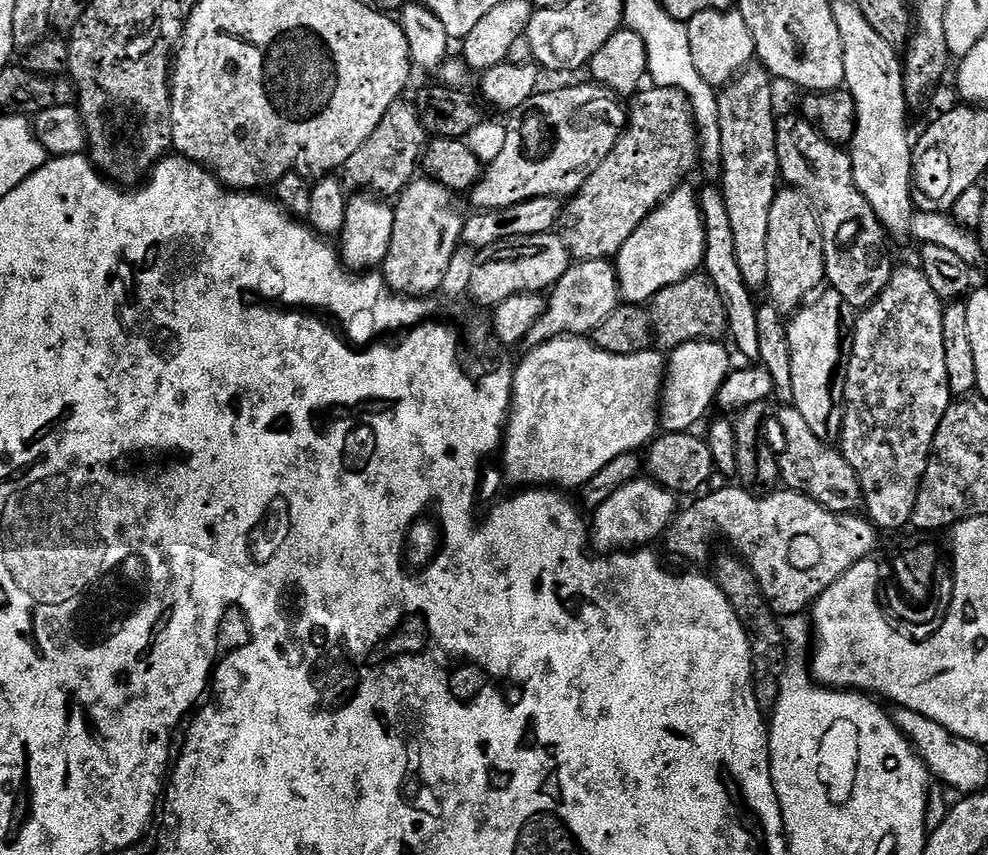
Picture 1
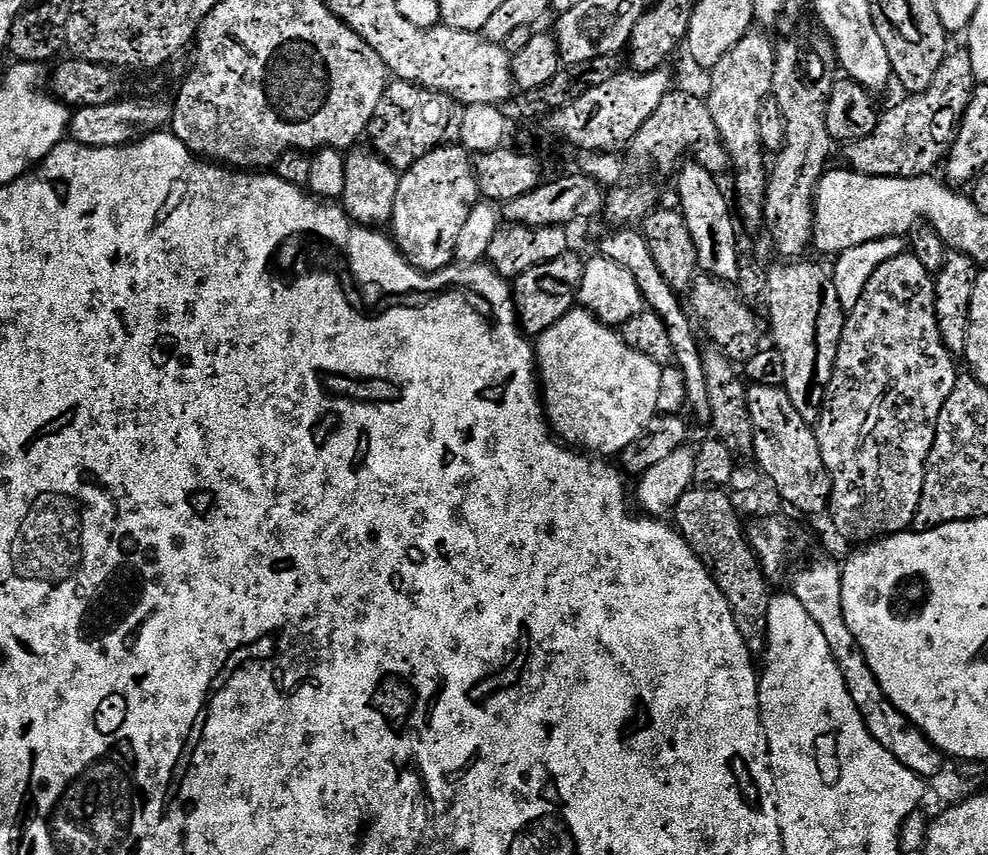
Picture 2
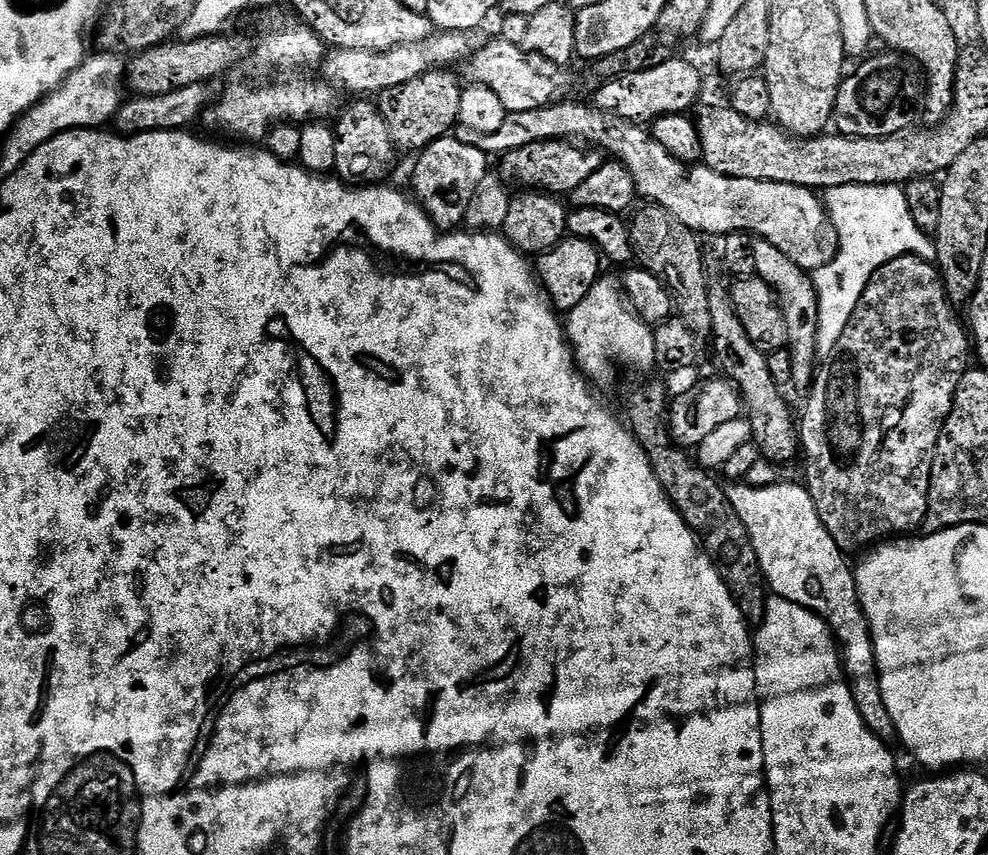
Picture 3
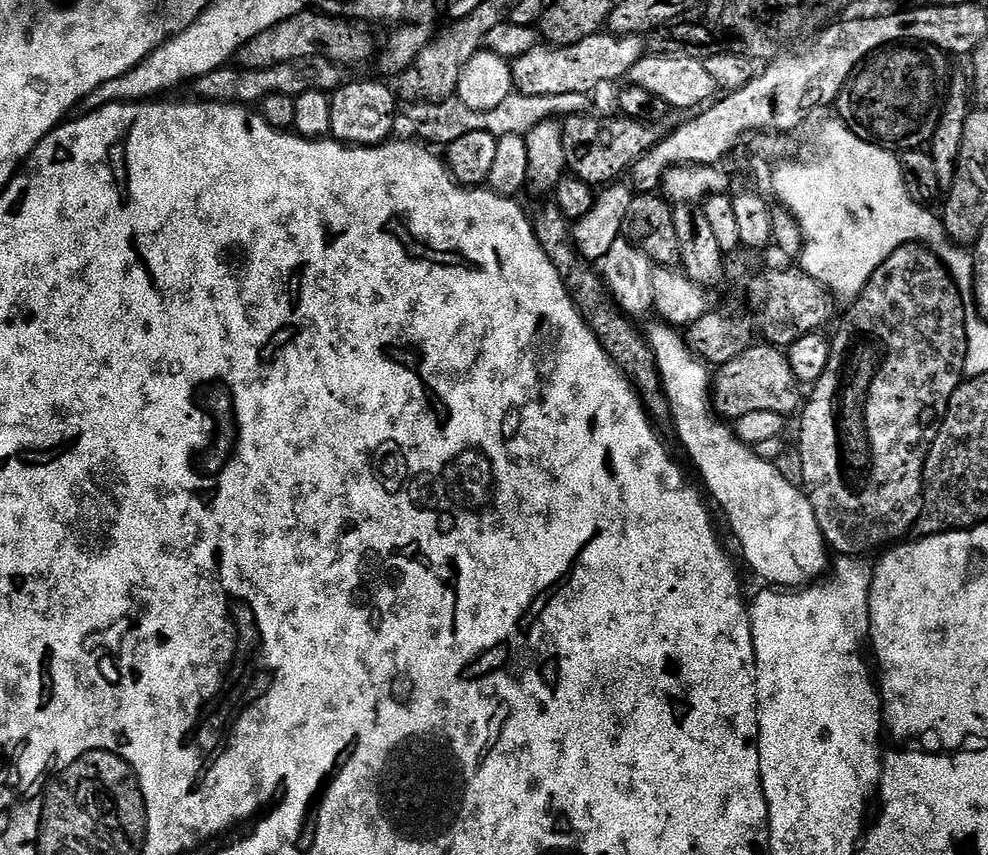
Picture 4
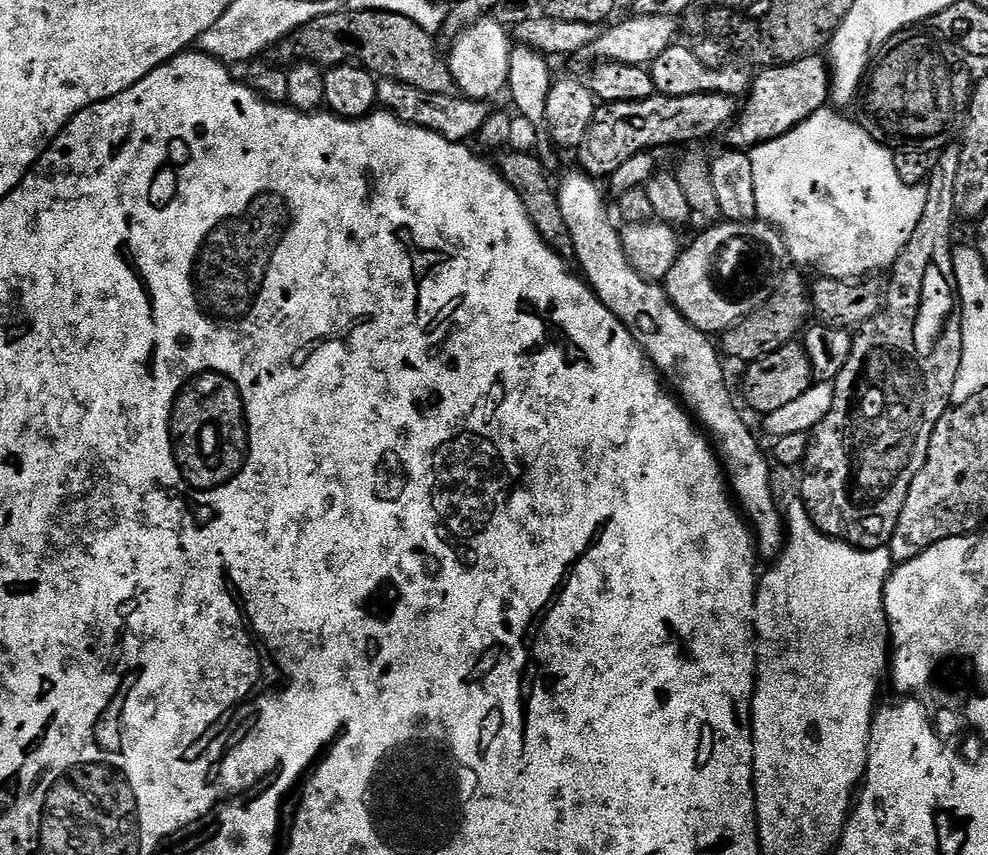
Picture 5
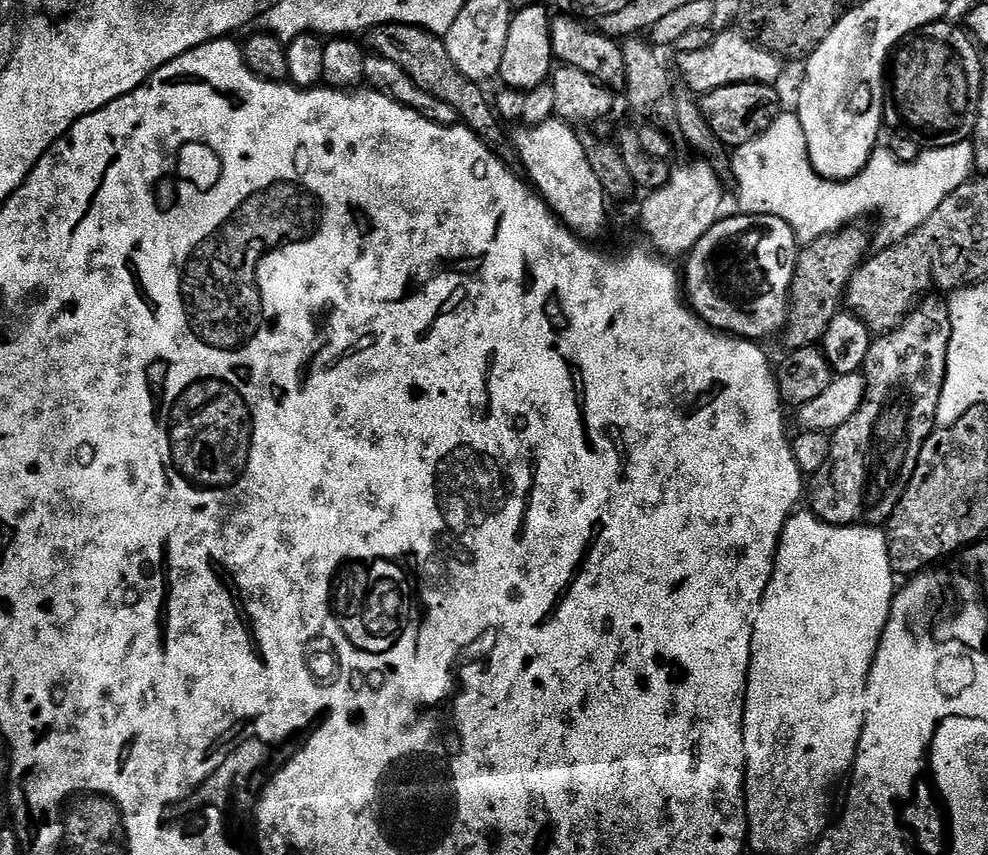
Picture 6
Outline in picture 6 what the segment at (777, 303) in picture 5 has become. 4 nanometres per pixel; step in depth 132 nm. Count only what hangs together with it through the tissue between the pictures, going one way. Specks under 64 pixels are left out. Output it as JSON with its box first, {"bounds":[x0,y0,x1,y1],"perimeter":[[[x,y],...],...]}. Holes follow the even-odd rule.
{"bounds":[782,226,869,350],"perimeter":[[[845,226],[838,232],[826,234],[801,247],[796,258],[796,274],[792,283],[788,323],[782,329],[782,337],[784,336],[784,344],[788,350],[811,348],[823,341],[830,322],[834,322],[834,318],[842,311],[842,305],[848,295],[850,278],[864,263],[869,252],[868,236],[860,229],[860,226]]]}

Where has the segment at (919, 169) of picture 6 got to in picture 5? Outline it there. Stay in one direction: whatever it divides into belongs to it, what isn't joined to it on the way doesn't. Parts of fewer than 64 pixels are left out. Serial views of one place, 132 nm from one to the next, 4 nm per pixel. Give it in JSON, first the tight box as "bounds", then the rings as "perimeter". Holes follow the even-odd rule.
{"bounds":[750,106,926,281],"perimeter":[[[828,106],[822,107],[814,114],[810,114],[810,118],[806,118],[806,122],[794,126],[794,130],[773,140],[767,140],[765,144],[758,144],[751,149],[750,155],[754,166],[754,195],[758,201],[756,215],[765,225],[775,228],[780,233],[780,238],[784,241],[787,259],[791,263],[792,260],[796,263],[793,265],[803,266],[805,269],[817,268],[820,274],[834,280],[855,281],[857,278],[868,278],[873,274],[880,274],[876,272],[882,271],[883,268],[884,271],[891,269],[892,265],[896,263],[901,248],[906,246],[906,242],[910,242],[912,229],[918,226],[918,218],[922,218],[922,206],[926,206],[926,187],[911,188],[903,185],[901,179],[898,178],[893,149],[870,138],[870,134],[865,130],[863,124],[855,119],[847,120],[846,117],[839,116],[838,113],[831,112],[831,110],[836,111]]]}

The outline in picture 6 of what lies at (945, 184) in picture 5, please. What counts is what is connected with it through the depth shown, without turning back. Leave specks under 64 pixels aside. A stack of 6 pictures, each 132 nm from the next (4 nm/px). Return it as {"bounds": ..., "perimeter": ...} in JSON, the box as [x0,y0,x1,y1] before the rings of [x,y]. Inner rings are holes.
{"bounds":[810,299,952,525],"perimeter":[[[925,299],[913,308],[893,332],[885,332],[873,339],[862,375],[868,382],[868,388],[886,388],[886,392],[882,406],[880,394],[867,394],[869,398],[874,398],[878,412],[872,424],[864,468],[858,470],[860,476],[854,476],[852,470],[846,472],[844,466],[840,466],[832,476],[823,472],[832,466],[828,460],[826,466],[815,472],[810,480],[811,511],[827,524],[883,525],[894,514],[912,475],[916,473],[922,446],[937,427],[936,411],[946,378],[952,338],[948,304],[932,299]]]}

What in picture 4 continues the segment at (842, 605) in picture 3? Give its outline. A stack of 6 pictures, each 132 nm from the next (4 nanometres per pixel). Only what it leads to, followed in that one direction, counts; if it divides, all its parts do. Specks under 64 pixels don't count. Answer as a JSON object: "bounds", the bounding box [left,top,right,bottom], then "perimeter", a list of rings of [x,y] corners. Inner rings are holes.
{"bounds":[646,322,830,590],"perimeter":[[[667,322],[655,323],[646,328],[646,339],[658,362],[660,381],[668,399],[671,427],[676,427],[676,436],[680,439],[684,452],[692,459],[692,464],[700,475],[699,483],[706,492],[708,487],[707,495],[710,500],[712,495],[713,500],[711,503],[716,503],[724,511],[724,516],[744,551],[745,562],[752,567],[753,574],[761,576],[768,586],[783,586],[785,589],[795,590],[805,582],[819,581],[829,571],[830,549],[824,542],[818,518],[814,518],[814,510],[807,495],[799,487],[796,489],[776,469],[777,465],[773,461],[758,458],[755,447],[743,444],[727,423],[717,419],[712,407],[712,376],[709,365],[693,354],[687,339],[673,325]]]}

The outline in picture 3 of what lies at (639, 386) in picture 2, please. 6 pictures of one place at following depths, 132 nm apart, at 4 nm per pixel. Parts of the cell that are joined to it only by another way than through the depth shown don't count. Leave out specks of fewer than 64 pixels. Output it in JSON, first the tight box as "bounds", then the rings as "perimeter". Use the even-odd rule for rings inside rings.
{"bounds":[566,278,656,389],"perimeter":[[[605,278],[596,281],[586,298],[567,313],[566,335],[576,367],[597,389],[608,388],[615,382],[619,364],[651,369],[656,362],[653,325],[633,311],[617,281],[616,284]]]}

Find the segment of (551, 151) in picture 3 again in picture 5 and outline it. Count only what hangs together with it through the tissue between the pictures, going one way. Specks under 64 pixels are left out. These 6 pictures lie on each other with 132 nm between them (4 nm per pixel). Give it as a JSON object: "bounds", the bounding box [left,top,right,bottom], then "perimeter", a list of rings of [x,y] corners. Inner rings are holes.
{"bounds":[578,92,738,178],"perimeter":[[[717,92],[710,94],[690,94],[689,96],[661,96],[659,94],[651,96],[649,100],[635,100],[634,102],[618,102],[617,104],[600,104],[596,109],[594,118],[590,122],[590,130],[586,130],[586,138],[582,142],[582,146],[578,150],[580,156],[579,167],[587,172],[593,178],[610,178],[614,174],[614,170],[618,170],[618,166],[622,166],[628,161],[629,158],[634,158],[634,154],[639,152],[647,152],[649,150],[657,150],[663,144],[688,144],[691,140],[708,140],[711,136],[716,136],[720,131],[723,133],[725,130],[731,129],[736,117],[738,115],[738,100],[734,96],[723,96]]]}

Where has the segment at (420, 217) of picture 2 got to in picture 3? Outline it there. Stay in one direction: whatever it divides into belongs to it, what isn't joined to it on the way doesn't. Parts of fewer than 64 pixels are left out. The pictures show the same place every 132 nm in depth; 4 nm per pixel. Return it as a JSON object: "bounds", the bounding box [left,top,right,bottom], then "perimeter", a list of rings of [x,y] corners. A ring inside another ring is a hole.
{"bounds":[411,134,490,231],"perimeter":[[[449,134],[428,145],[416,158],[416,169],[412,172],[413,190],[411,189],[415,199],[420,201],[421,207],[437,229],[451,231],[459,227],[464,222],[478,182],[490,174],[489,153],[478,150],[478,146],[466,146],[466,142],[458,142],[455,135]]]}

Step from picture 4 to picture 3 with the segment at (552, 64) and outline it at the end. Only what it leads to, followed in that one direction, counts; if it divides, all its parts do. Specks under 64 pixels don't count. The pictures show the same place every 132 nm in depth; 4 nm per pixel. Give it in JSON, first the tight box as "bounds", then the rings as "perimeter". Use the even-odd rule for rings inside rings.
{"bounds":[462,38,570,112],"perimeter":[[[499,38],[489,39],[472,56],[469,56],[463,65],[462,76],[468,84],[481,84],[494,94],[502,102],[505,110],[510,112],[525,112],[526,110],[538,110],[553,103],[556,96],[564,87],[569,87],[570,80],[563,76],[563,71],[543,72],[536,64],[531,64],[529,55],[514,42],[506,42]]]}

